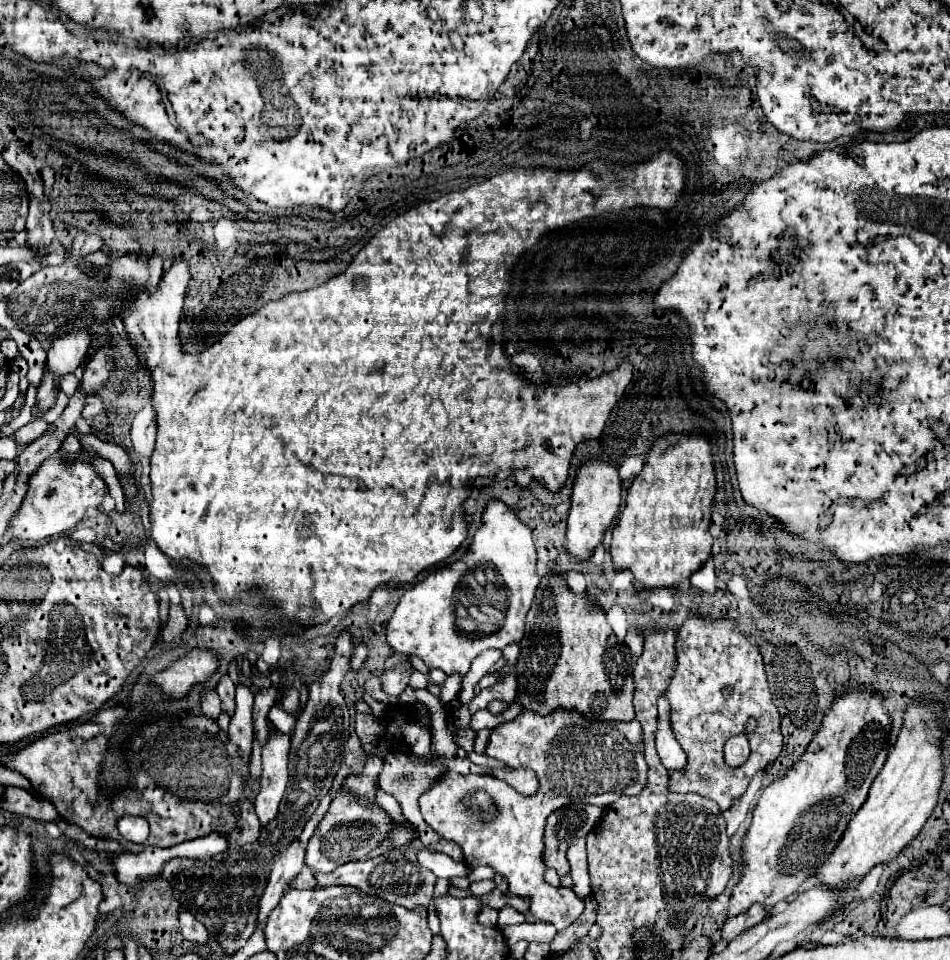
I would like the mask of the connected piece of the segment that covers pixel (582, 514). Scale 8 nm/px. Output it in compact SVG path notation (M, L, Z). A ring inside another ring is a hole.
M586 462L576 476L572 492L572 508L568 512L568 530L566 530L566 552L576 560L590 560L594 550L602 544L604 532L614 522L620 510L620 478L618 470L606 462Z

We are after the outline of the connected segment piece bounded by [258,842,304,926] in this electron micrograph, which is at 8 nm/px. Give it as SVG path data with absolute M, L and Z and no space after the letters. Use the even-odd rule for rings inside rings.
M294 842L290 850L284 850L274 858L274 866L270 872L270 882L266 884L266 890L262 894L260 902L260 914L258 914L258 926L266 924L266 918L274 906L278 906L284 890L288 888L288 882L302 870L304 866L304 848L300 842Z

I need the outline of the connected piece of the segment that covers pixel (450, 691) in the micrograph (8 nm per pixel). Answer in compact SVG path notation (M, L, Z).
M450 674L448 680L444 682L442 686L442 692L440 692L440 704L442 708L448 708L450 702L454 702L458 698L458 692L460 692L460 684L462 684L462 678Z

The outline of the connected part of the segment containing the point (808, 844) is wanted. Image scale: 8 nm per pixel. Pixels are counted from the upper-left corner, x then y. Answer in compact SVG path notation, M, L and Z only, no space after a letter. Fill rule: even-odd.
M858 690L836 698L802 760L796 762L784 778L764 790L754 808L752 824L742 840L742 878L732 888L726 918L744 914L752 904L762 904L770 910L774 904L790 900L800 884L814 874L824 858L830 856L830 850L834 850L838 838L842 838L842 830L846 830L850 818L854 818L854 810L866 802L866 794L886 762L892 730L882 702L884 698L876 692L862 694Z

